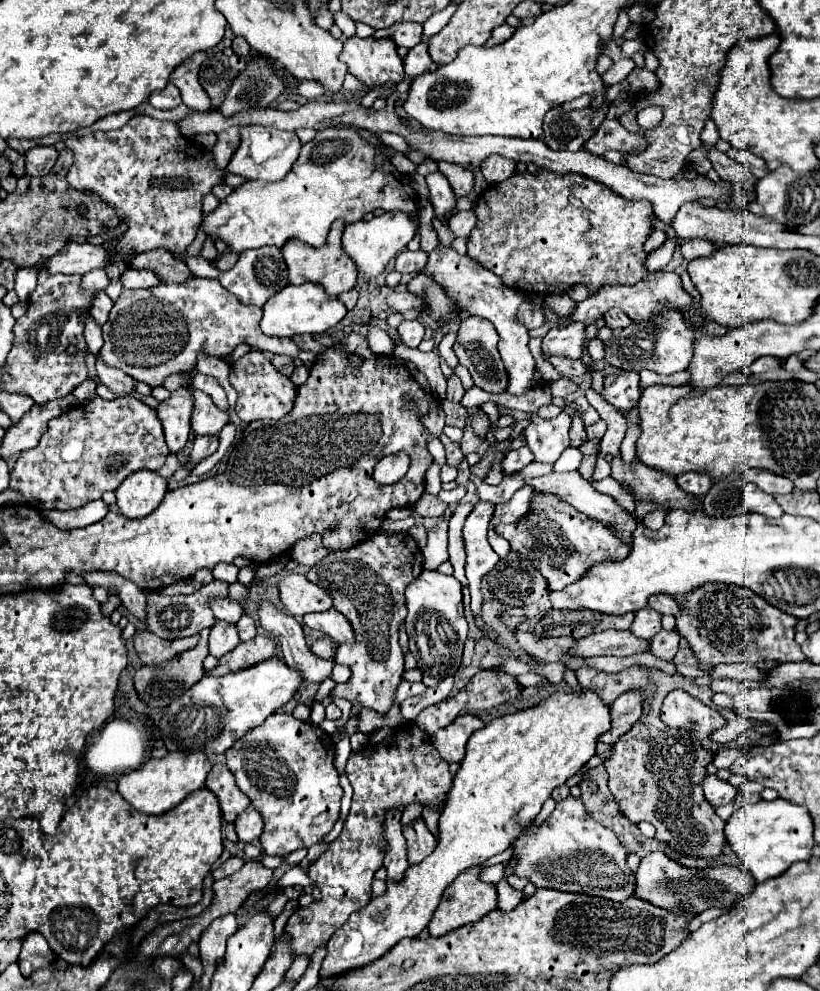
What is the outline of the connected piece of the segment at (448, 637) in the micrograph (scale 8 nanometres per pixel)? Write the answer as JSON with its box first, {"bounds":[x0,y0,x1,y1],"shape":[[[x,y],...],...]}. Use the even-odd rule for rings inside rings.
{"bounds":[405,570,467,686],"shape":[[[423,570],[421,578],[413,580],[413,584],[409,584],[405,588],[405,604],[407,604],[407,634],[409,634],[409,650],[415,658],[419,658],[423,662],[423,666],[427,668],[425,674],[433,674],[433,670],[439,670],[439,676],[423,676],[423,684],[425,686],[435,686],[443,676],[449,674],[449,670],[453,666],[457,666],[461,662],[461,654],[463,654],[463,642],[467,638],[467,620],[463,616],[463,602],[461,602],[461,584],[453,578],[453,576],[445,576],[437,570]],[[433,656],[441,656],[445,658],[445,662],[441,662],[441,658],[437,658],[437,666],[433,668]]]}

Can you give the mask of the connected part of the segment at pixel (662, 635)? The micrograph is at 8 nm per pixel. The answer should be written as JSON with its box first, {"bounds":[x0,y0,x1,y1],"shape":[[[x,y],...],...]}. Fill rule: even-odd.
{"bounds":[651,630,681,660],"shape":[[[661,630],[651,640],[651,652],[661,660],[671,660],[677,652],[679,640],[681,636],[677,634],[677,630]]]}

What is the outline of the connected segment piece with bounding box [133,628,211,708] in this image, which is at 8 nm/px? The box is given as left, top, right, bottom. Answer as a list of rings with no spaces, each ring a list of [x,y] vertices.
[[[211,628],[203,629],[200,632],[199,644],[193,650],[181,652],[179,656],[175,656],[169,662],[163,662],[159,666],[141,666],[135,676],[133,676],[133,686],[139,694],[139,698],[149,706],[149,708],[165,708],[171,700],[179,698],[185,690],[189,690],[189,686],[193,686],[195,682],[199,682],[205,676],[205,668],[203,668],[203,660],[209,656],[208,637]]]

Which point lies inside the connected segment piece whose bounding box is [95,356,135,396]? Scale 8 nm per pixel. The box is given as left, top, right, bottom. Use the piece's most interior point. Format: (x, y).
(117, 381)

